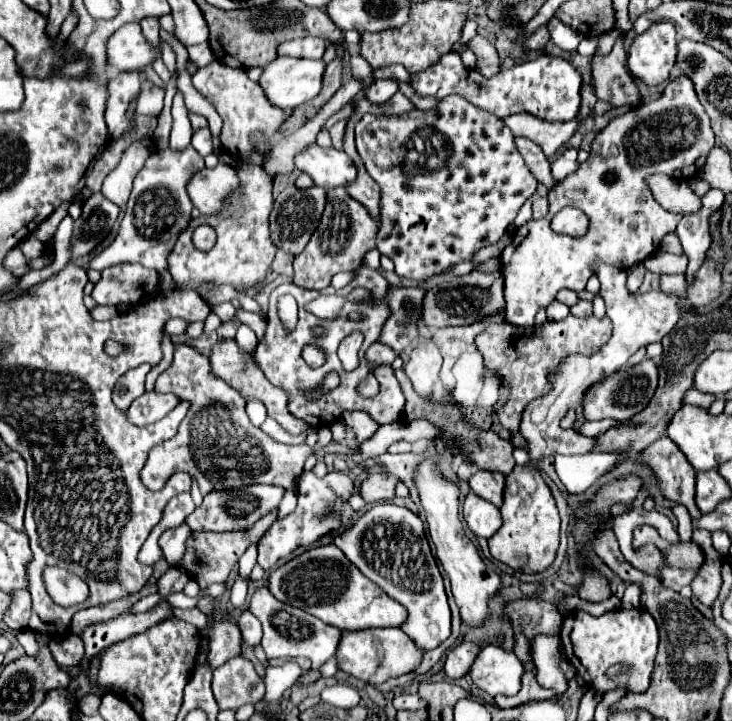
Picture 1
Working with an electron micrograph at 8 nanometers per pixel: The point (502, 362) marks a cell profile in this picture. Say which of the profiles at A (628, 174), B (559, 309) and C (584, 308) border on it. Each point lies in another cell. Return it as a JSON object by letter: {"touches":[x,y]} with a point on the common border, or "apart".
{"A":{"touches":[517,325]},"B":{"touches":[558,320]},"C":{"touches":[579,316]}}

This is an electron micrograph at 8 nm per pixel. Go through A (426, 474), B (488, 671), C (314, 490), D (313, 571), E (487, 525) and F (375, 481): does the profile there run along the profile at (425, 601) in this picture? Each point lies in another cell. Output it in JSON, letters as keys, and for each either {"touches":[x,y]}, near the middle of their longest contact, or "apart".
{"A":{"touches":[427,534]},"B":"apart","C":{"touches":[346,527]},"D":{"touches":[374,582]},"E":"apart","F":{"touches":[381,501]}}

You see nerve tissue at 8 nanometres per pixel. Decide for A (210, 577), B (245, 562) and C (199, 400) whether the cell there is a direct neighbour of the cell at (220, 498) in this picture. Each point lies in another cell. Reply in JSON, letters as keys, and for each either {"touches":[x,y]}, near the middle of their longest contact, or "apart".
{"A":{"touches":[235,530]},"B":"apart","C":{"touches":[246,486]}}

